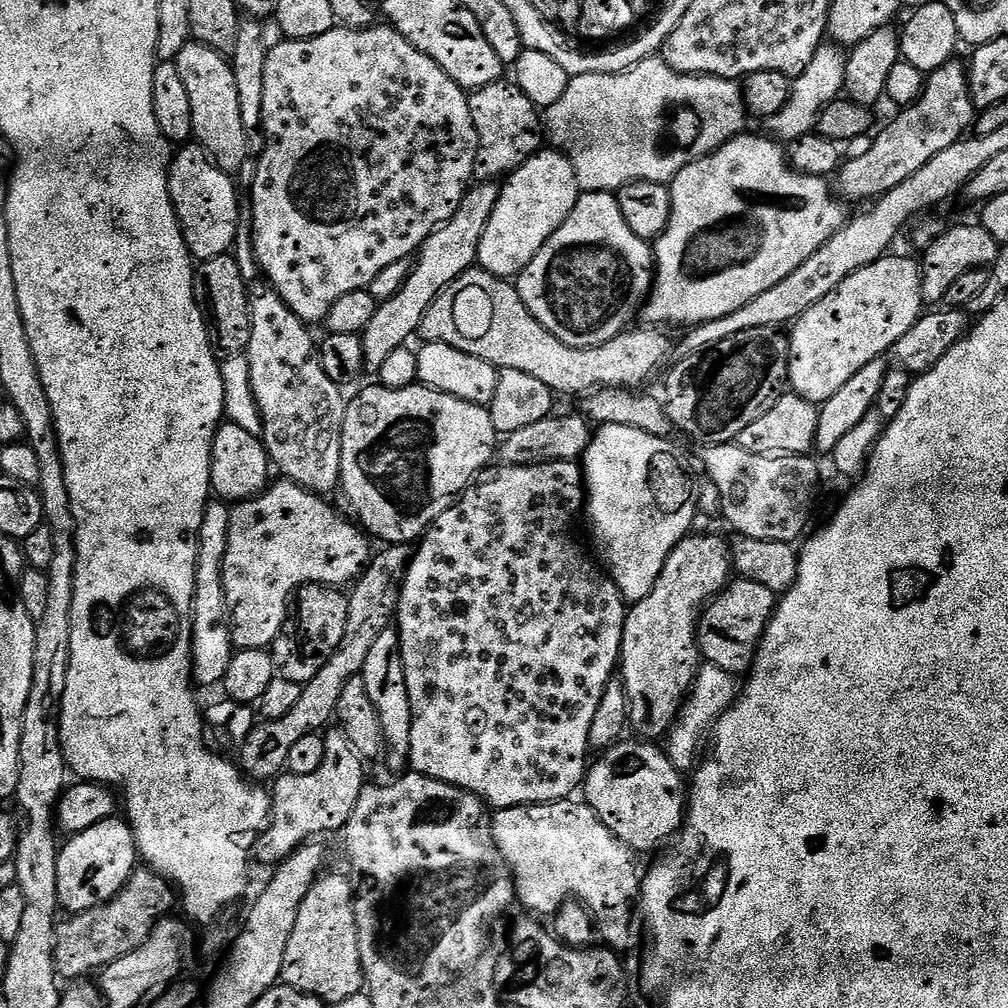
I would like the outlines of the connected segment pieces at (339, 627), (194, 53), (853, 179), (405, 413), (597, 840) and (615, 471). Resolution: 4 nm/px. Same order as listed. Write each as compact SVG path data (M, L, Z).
M305 584L296 593L286 622L270 649L276 674L302 686L308 684L310 678L330 662L330 654L338 650L338 642L342 642L342 634L346 634L347 613L348 598L341 589L326 584Z
M190 42L178 50L174 61L178 74L186 85L190 98L190 114L194 114L195 143L208 151L212 163L229 174L236 171L248 160L249 129L242 126L242 113L238 107L238 86L234 83L234 70L229 57L205 44Z
M955 62L943 64L937 72L931 73L927 77L923 95L914 103L907 105L901 112L904 113L881 136L879 134L875 137L875 143L862 158L845 159L841 163L838 169L838 177L840 176L838 192L841 197L860 198L868 200L867 202L875 201L926 166L940 151L946 150L948 146L952 146L962 139L966 132L964 128L971 129L974 124L974 105L969 92L968 73L965 65L963 63L962 65L955 64Z
M379 382L373 384L373 388L364 388L353 400L351 397L347 401L348 409L342 430L342 466L340 467L342 492L348 495L348 500L352 503L353 510L356 511L355 519L362 525L365 533L371 534L373 537L376 535L378 539L384 540L380 542L385 545L411 545L413 542L419 541L420 537L428 531L429 526L438 518L442 518L442 514L446 514L446 510L450 510L450 506L455 504L462 493L481 475L479 472L491 462L492 456L494 460L498 452L498 434L494 430L494 422L485 405L466 402L462 398L454 398L450 394L439 392L436 388L428 388L419 382L405 388L386 388Z
M575 799L555 800L553 804L519 804L517 808L501 808L490 820L492 843L502 854L504 863L512 871L512 883L516 885L516 899L525 904L537 917L556 912L573 896L586 909L589 917L596 919L596 928L605 945L613 950L632 948L636 944L636 932L632 929L634 905L640 895L641 873L636 873L636 860L632 849L618 839L594 814L594 810Z
M601 424L595 429L588 450L582 457L582 471L586 481L586 516L592 519L592 540L596 543L595 555L602 565L603 571L612 577L616 584L616 589L620 592L620 597L629 605L642 602L654 590L654 582L658 574L662 574L662 566L666 566L666 558L677 548L680 541L693 531L692 523L696 520L696 480L692 477L692 472L688 469L688 460L684 457L684 452L673 441L666 436L655 436L646 430L638 430L634 426L620 426L618 424Z

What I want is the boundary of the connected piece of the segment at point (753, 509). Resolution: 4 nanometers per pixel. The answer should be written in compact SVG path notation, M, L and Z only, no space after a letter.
M739 442L708 444L705 449L704 468L720 495L725 518L737 528L737 533L787 544L805 535L804 527L812 516L816 491L820 488L820 468L811 455L750 454L750 450L742 450Z

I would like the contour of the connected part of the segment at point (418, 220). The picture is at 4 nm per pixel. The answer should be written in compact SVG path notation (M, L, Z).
M337 26L326 34L318 34L318 38L306 38L305 40L284 39L280 45L269 48L268 57L266 58L266 75L264 75L264 84L262 86L262 133L264 132L264 136L268 141L264 144L264 153L261 154L260 161L256 164L256 177L252 180L252 213L250 213L250 219L252 221L254 254L256 255L256 261L260 264L261 273L272 283L274 290L278 290L282 302L286 302L286 306L290 306L290 310L294 310L294 314L298 314L298 318L309 326L315 326L319 320L320 323L327 321L330 306L334 306L334 302L338 302L338 298L343 298L345 294L350 294L354 290L367 289L368 284L374 282L374 278L378 278L378 274L382 270L386 270L386 266L391 266L393 262L402 262L415 257L420 248L430 238L430 234L434 234L447 220L454 218L458 206L462 206L462 198L468 193L468 189L474 180L472 171L478 154L478 130L474 126L474 118L470 118L469 93L460 88L458 82L454 82L454 78L450 78L450 74L446 74L446 70L442 70L442 66L438 66L438 62L426 58L426 54L422 54L422 50L418 50L402 34L398 34L396 28L391 26L383 27L353 28L345 26L343 28L343 26Z

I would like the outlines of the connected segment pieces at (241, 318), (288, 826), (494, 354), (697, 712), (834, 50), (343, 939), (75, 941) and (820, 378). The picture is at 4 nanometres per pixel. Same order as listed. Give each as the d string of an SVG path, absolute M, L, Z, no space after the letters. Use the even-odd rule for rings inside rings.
M235 255L205 260L195 269L194 275L196 300L204 312L213 345L224 354L247 353L252 329L252 307L248 301L248 283L242 278L242 270L238 270Z
M333 727L331 732L332 740L330 736L324 741L326 754L322 758L322 766L318 766L314 774L302 774L301 776L284 774L275 781L276 789L273 787L270 792L272 819L268 821L268 831L258 841L259 859L261 856L264 860L272 860L271 862L284 860L295 848L301 848L313 838L320 838L323 832L339 833L344 823L350 818L350 814L354 814L354 806L358 806L358 794L362 794L366 783L366 777L364 777L366 764L356 753L354 746L350 746L350 738L346 738L341 728Z
M473 266L463 272L457 280L450 282L446 290L434 298L430 310L422 318L418 336L421 341L430 344L445 344L454 346L454 350L462 350L466 354L474 354L474 358L482 358L490 362L495 368L509 368L510 370L522 370L526 374L538 378L538 382L546 382L546 386L552 388L553 393L566 392L575 398L583 397L602 388L630 388L639 389L640 384L648 380L660 368L660 363L668 356L667 331L656 326L633 327L623 332L618 338L606 342L602 346L593 348L575 348L550 334L538 318L530 314L530 310L522 302L522 298L516 292L515 283L509 282L503 276L495 276L484 271L479 266Z
M705 663L699 674L696 675L696 680L692 684L692 691L688 693L684 703L680 705L675 721L666 733L666 741L668 740L666 751L672 765L682 774L691 773L695 769L698 757L702 752L702 745L705 743L712 725L736 699L738 684L732 680L735 680L733 673L722 670L713 664Z
M832 42L821 44L803 74L793 79L788 104L765 121L765 131L788 144L809 135L819 123L821 109L837 99L844 89L846 60L847 53L839 45Z
M321 875L314 882L310 894L302 898L294 934L286 950L283 983L301 988L320 997L325 1005L333 1006L365 987L364 971L358 950L356 925L356 892L351 879L344 876Z
M147 866L137 867L124 889L90 910L78 912L67 917L68 921L56 925L56 971L68 982L76 982L87 972L95 973L108 967L110 962L138 950L150 938L157 920L169 911L172 903L177 903L173 885L163 876Z
M886 254L878 262L850 274L850 278L842 282L842 286L826 294L822 302L810 306L810 310L806 310L806 314L799 316L791 325L788 341L788 382L795 395L817 406L826 403L834 398L834 394L838 394L838 390L842 390L842 386L846 386L846 382L850 382L850 378L854 378L854 374L858 374L858 370L862 370L862 366L891 353L894 345L920 319L926 299L921 265L917 261L915 264L908 256L892 255Z

